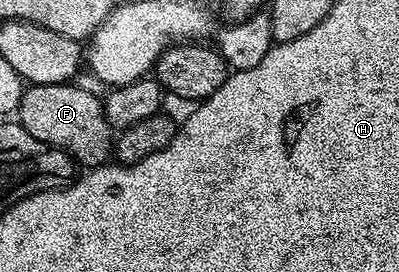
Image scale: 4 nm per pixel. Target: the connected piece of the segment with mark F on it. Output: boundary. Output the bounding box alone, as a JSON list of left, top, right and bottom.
[17,82,113,168]

